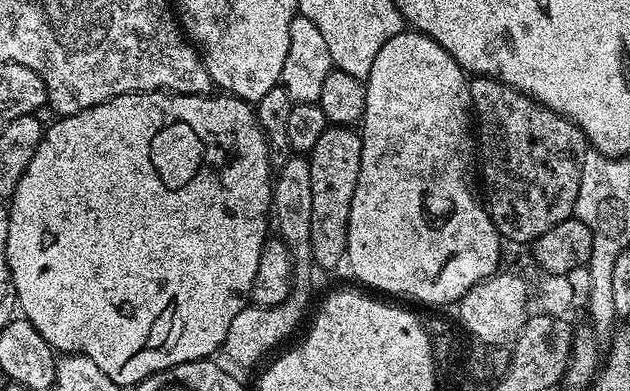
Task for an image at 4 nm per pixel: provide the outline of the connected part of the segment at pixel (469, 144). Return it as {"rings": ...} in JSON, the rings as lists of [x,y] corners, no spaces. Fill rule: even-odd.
{"rings":[[[404,29],[400,33],[396,33],[388,41],[384,41],[384,49],[380,49],[380,53],[376,53],[376,61],[372,61],[372,73],[364,80],[366,85],[366,108],[364,109],[364,117],[360,124],[360,134],[362,137],[362,156],[360,157],[360,177],[356,185],[356,193],[352,193],[352,209],[348,217],[348,241],[346,242],[346,258],[345,262],[350,263],[350,271],[363,283],[363,288],[369,289],[374,293],[381,293],[386,297],[394,297],[390,295],[403,295],[406,299],[415,299],[418,303],[450,303],[457,304],[458,300],[464,297],[464,293],[468,293],[468,289],[472,289],[472,285],[476,285],[480,281],[484,281],[488,276],[495,274],[499,270],[498,262],[502,259],[503,240],[495,229],[494,223],[490,219],[490,212],[486,210],[483,200],[474,196],[474,187],[476,191],[476,179],[470,176],[470,166],[473,168],[476,163],[476,139],[472,134],[472,108],[470,106],[470,79],[467,72],[462,70],[462,66],[458,64],[452,57],[452,53],[448,53],[448,49],[444,49],[436,41],[432,41],[432,37],[428,37],[422,31],[413,29]]]}

